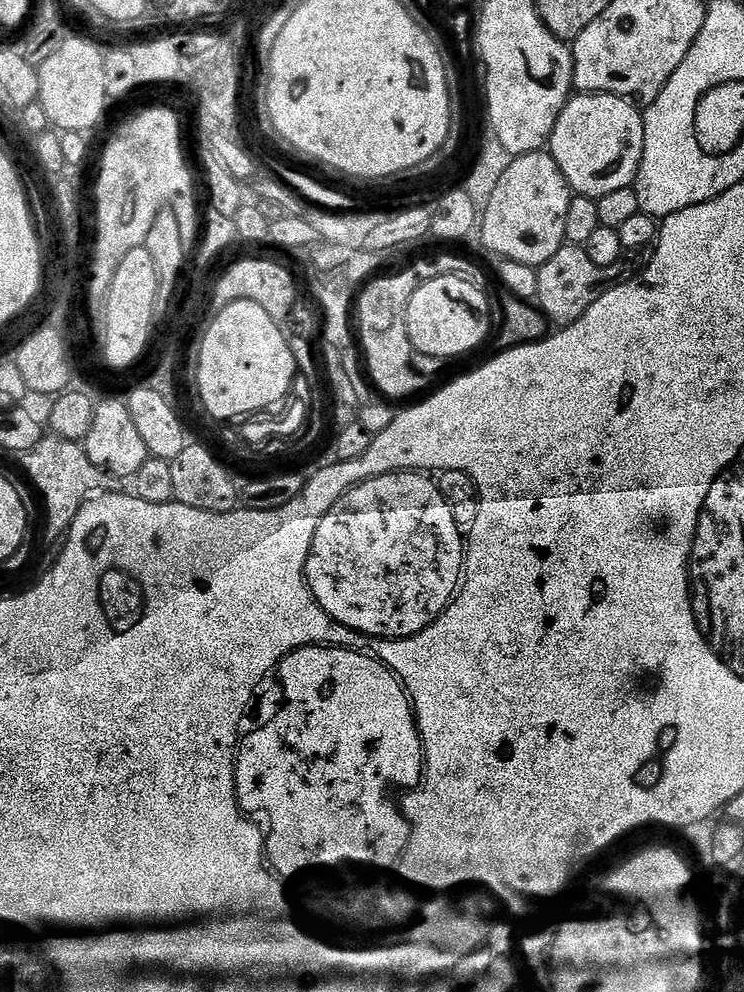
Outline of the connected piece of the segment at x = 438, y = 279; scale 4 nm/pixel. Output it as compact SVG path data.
M436 274L425 279L414 290L404 312L407 343L427 356L448 362L451 356L464 356L472 352L490 336L488 322L488 296L480 293L475 283L459 274Z

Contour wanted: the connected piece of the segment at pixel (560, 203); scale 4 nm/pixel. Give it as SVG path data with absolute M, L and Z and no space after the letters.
M547 151L527 152L525 156L509 159L504 171L500 173L498 186L494 186L490 198L483 205L478 236L480 232L481 242L493 252L493 257L522 262L539 269L540 265L554 258L554 254L558 254L558 250L566 243L566 210L570 210L573 195L558 162Z

